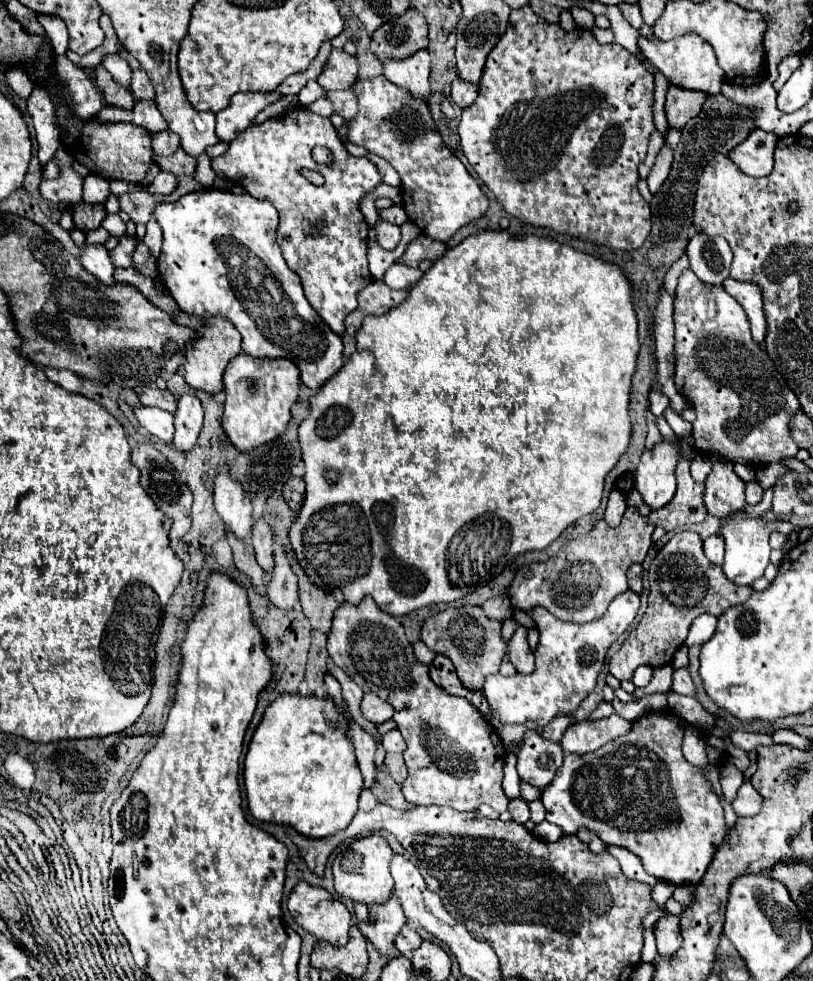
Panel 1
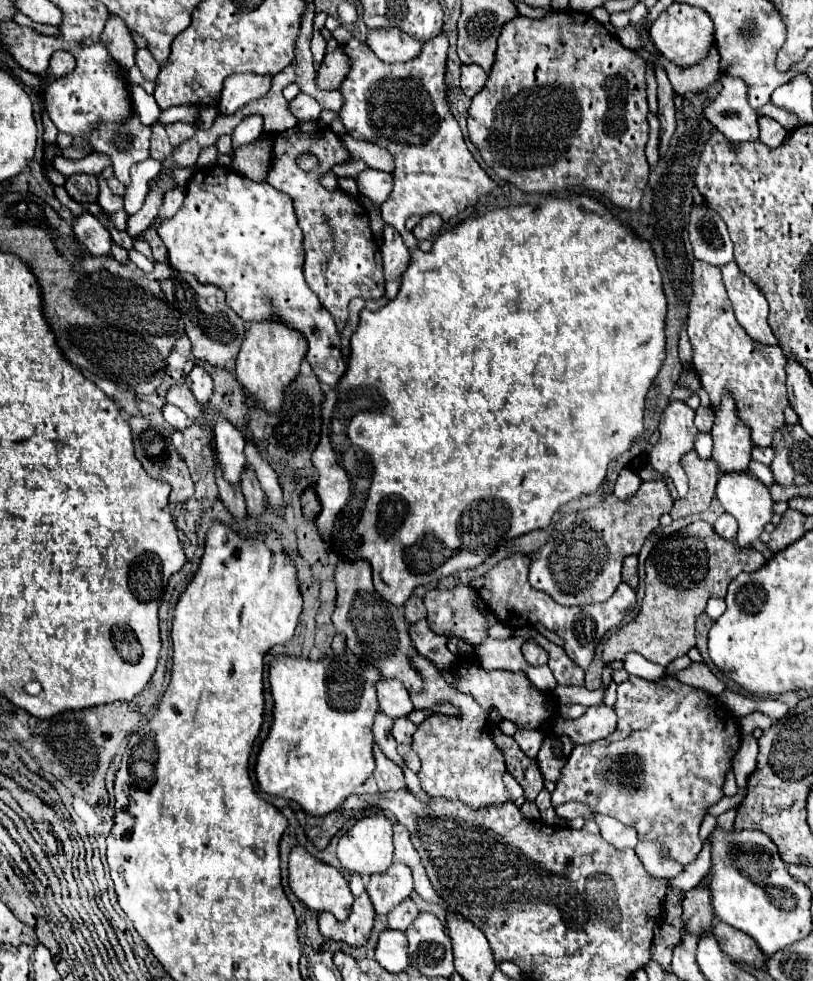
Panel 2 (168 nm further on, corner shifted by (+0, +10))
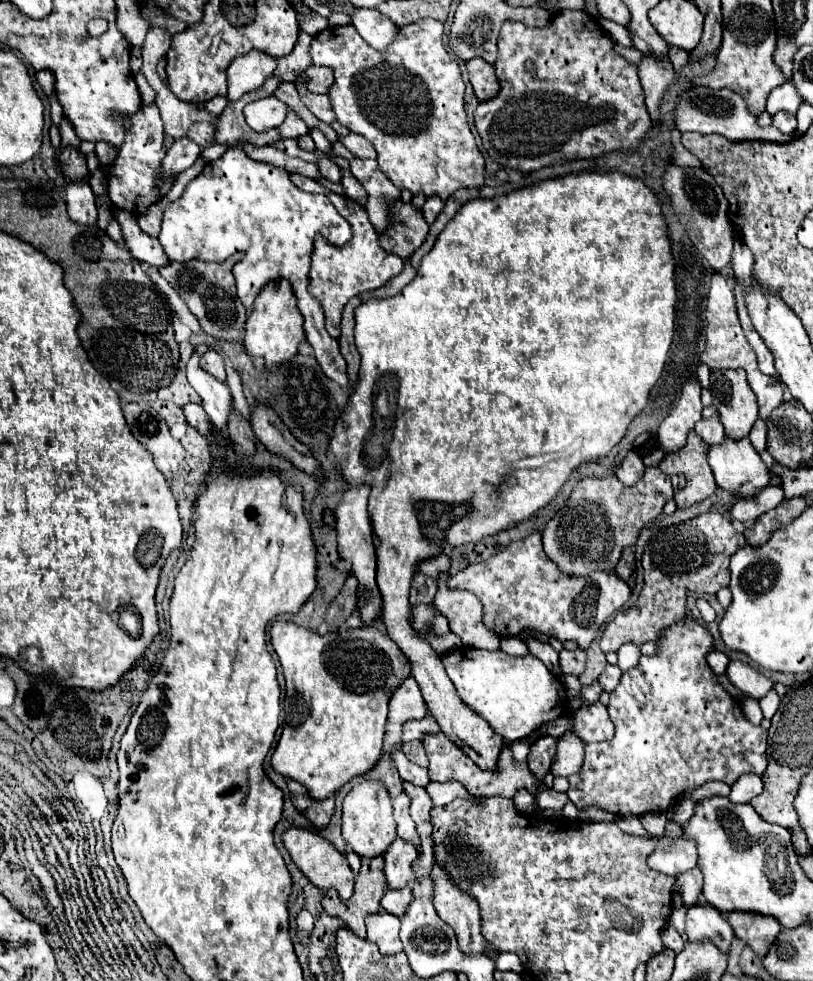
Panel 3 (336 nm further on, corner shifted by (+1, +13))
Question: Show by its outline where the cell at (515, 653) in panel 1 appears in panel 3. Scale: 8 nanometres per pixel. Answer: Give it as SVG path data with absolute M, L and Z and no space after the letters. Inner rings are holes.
M523 638L531 650L533 656L537 656L551 672L559 672L559 652L555 652L549 644L543 644L539 640L527 640Z

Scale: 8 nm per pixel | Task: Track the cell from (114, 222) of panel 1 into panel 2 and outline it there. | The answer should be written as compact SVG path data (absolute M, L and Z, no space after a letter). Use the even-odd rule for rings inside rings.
M98 177L98 181L100 181L100 197L98 197L100 209L102 209L106 215L114 215L114 211L122 211L122 209L124 209L122 197L114 195L114 193L108 189L108 185L106 185L106 181L104 181L102 177Z

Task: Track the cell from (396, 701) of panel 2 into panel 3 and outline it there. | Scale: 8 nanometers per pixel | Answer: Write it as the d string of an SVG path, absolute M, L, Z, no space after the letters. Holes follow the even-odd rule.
M407 678L391 696L389 702L389 722L407 722L407 720L421 720L427 716L425 700L421 690L413 678Z

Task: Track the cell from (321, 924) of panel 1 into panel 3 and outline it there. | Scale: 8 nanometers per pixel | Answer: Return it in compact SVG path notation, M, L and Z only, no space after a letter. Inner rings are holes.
M289 828L283 832L283 844L287 848L287 852L291 854L293 862L301 868L301 872L319 888L319 890L329 890L329 888L337 888L339 896L343 900L349 900L353 894L353 872L351 866L345 858L345 854L341 854L327 838L323 838L319 832L315 830L307 830L307 828Z

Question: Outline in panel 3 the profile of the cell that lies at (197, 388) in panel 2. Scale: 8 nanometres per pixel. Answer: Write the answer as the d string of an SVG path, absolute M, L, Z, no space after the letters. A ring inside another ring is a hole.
M209 350L207 354L203 354L201 366L203 366L207 372L211 372L215 378L219 378L219 380L225 382L225 364L223 364L223 358L221 358L215 350Z

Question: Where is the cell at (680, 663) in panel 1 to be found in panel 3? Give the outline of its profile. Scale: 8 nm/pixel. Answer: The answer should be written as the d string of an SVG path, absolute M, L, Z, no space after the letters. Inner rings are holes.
M715 650L715 652L711 652L711 654L707 656L707 662L709 662L709 666L713 668L715 674L725 674L727 664L729 664L729 656Z

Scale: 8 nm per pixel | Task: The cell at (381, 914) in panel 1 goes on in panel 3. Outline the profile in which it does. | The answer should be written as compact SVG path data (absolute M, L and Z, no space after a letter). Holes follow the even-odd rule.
M395 838L395 842L385 850L385 876L389 888L397 890L403 886L411 886L415 882L413 860L417 858L417 848L407 840Z

